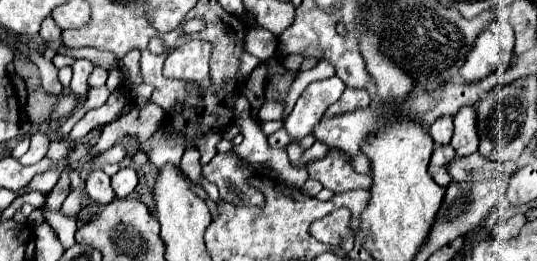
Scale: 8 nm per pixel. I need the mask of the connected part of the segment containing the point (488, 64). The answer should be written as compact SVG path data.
M494 19L482 33L476 37L474 47L470 49L460 75L464 81L474 83L490 75L496 69L506 69L512 59L514 49L514 31L508 21Z

